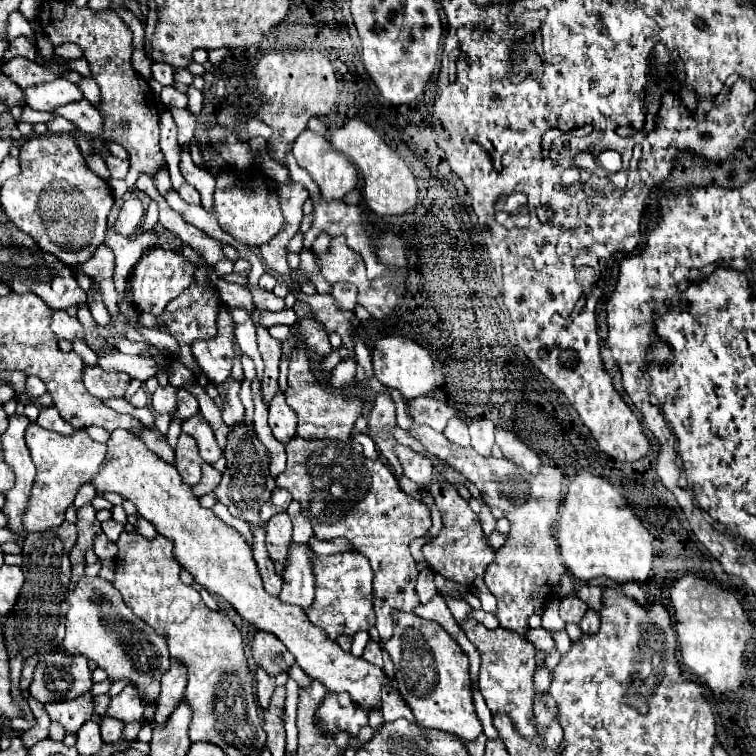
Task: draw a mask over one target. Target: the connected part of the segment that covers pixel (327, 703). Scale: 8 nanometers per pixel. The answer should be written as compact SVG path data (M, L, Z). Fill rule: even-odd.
M326 693L316 709L316 725L328 737L336 737L338 731L356 737L360 727L368 725L368 711L354 703L348 693Z

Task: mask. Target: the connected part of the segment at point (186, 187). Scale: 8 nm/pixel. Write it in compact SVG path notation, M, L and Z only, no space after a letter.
M184 183L178 193L180 193L180 197L182 197L186 203L190 203L190 205L200 205L200 193L198 193L190 183Z

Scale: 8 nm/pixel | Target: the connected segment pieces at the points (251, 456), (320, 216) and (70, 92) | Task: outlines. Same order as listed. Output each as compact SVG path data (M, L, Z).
M242 421L234 425L228 433L228 443L224 447L224 457L226 457L226 471L222 473L222 481L216 487L216 497L220 503L228 507L228 511L246 521L250 527L254 523L262 523L260 519L260 507L270 499L274 491L274 477L268 471L268 449L260 447L260 441L256 437L254 429L248 429L248 423Z
M318 199L314 203L314 225L318 231L334 235L346 235L350 247L358 251L366 263L368 277L376 279L386 273L386 265L378 263L372 239L364 227L364 211L358 205L346 205L342 201L326 201Z
M62 77L50 81L50 83L32 85L24 91L26 105L36 111L52 111L54 107L68 105L68 103L80 101L80 99L82 99L82 91L74 83L70 83L68 79L62 79Z

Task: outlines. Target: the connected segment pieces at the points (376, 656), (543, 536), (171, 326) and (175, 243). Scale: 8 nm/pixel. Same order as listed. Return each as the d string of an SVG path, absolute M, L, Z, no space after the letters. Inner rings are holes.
M368 641L368 645L366 645L366 649L364 649L364 655L362 655L366 661L370 661L372 665L378 665L378 667L382 667L382 647L380 647L380 643L376 643L376 641Z
M414 425L410 433L438 459L460 471L468 481L476 485L484 503L490 507L498 507L504 511L506 519L512 523L510 535L504 545L496 551L494 561L488 565L484 573L484 581L492 595L498 599L496 615L500 619L500 627L516 631L524 635L528 629L528 617L535 613L536 608L543 607L551 592L546 592L558 584L560 575L566 571L564 561L560 559L558 543L554 539L554 521L560 509L562 497L562 481L564 475L554 465L542 465L538 473L528 473L508 459L482 457L472 447L460 447L450 443L444 433L438 433L426 425ZM506 491L514 491L512 495Z
M196 265L196 273L194 273L194 281L192 285L180 293L176 299L172 299L164 313L160 317L154 317L152 313L146 313L146 311L140 311L136 321L140 327L158 327L158 325L166 325L166 331L178 341L180 345L180 351L178 351L178 361L190 369L192 373L198 373L198 363L194 361L192 357L192 343L198 341L198 339L210 339L216 335L216 319L218 319L218 313L220 313L220 297L218 297L218 291L216 291L216 285L210 281L210 273L204 265Z
M156 223L154 233L158 235L158 241L152 247L160 247L160 249L174 249L176 253L182 253L182 241L178 239L178 235L174 235L172 231L164 229L160 223Z

